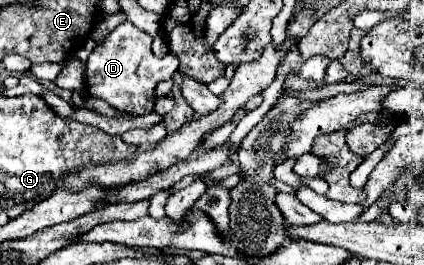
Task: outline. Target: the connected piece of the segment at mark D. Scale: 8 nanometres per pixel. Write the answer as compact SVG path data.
M121 23L103 45L95 47L87 59L87 95L93 99L103 99L109 107L129 115L151 113L155 107L155 85L163 79L171 79L179 69L179 61L173 53L155 57L151 43L153 39L133 23Z

